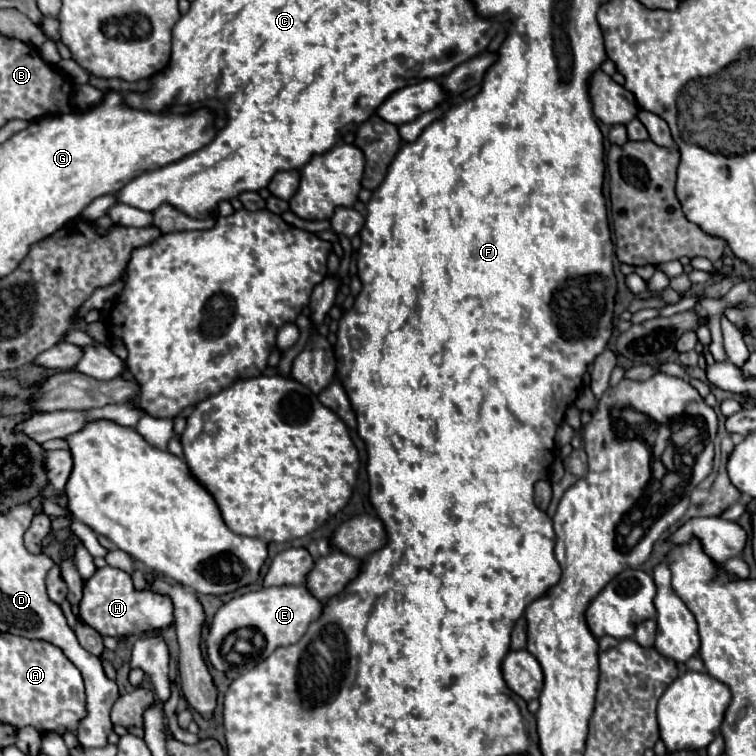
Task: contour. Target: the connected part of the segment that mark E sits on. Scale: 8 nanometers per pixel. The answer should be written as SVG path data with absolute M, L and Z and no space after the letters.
M303 585L267 587L267 589L259 589L259 591L251 591L251 593L233 597L231 601L227 601L225 605L221 605L217 609L217 613L209 625L209 633L207 633L207 641L205 641L209 663L219 671L229 671L229 663L221 655L221 645L223 645L225 637L229 633L233 633L235 629L241 629L241 627L259 629L265 637L265 651L267 651L267 655L271 655L281 645L297 643L305 635L309 623L319 617L319 611L321 611L321 603Z

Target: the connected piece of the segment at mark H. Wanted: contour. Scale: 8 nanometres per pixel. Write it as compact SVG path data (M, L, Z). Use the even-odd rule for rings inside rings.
M109 565L97 569L93 577L83 583L79 611L83 621L101 637L129 637L159 631L173 623L171 601L167 597L154 593L150 588L147 588L147 591L135 591L133 581L125 571L119 571Z

